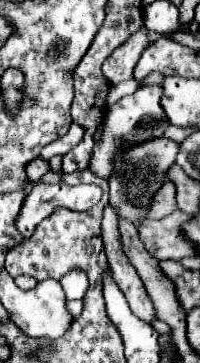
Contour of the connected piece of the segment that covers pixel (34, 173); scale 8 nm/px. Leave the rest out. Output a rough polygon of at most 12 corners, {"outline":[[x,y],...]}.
{"outline":[[38,158],[28,164],[28,178],[38,182],[50,172],[48,160]]}

